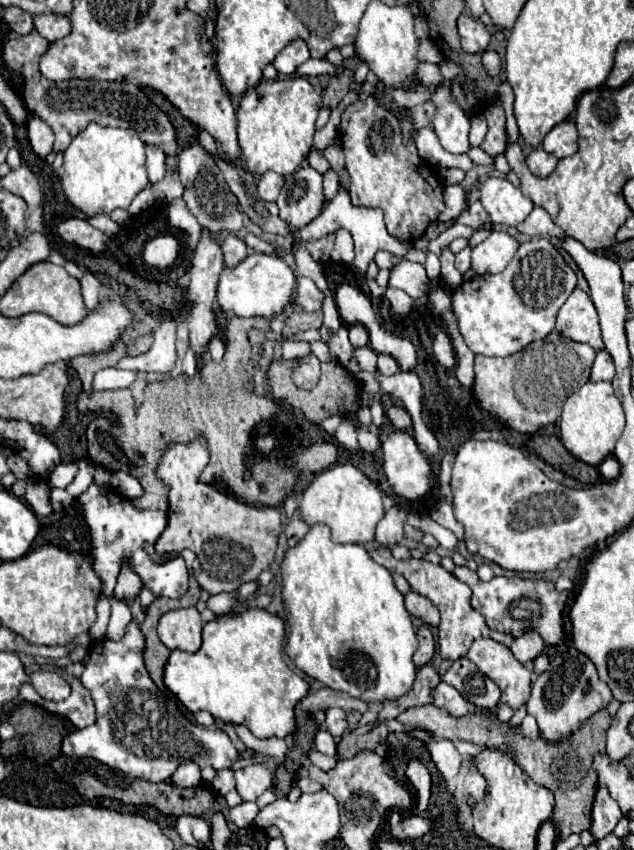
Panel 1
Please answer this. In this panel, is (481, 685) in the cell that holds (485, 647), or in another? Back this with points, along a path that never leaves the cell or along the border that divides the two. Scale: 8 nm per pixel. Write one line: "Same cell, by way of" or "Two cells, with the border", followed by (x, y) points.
Two cells, with the border (467, 657), (478, 666), (480, 672), (483, 672), (490, 680), (493, 680), (494, 684), (500, 688), (500, 706)

